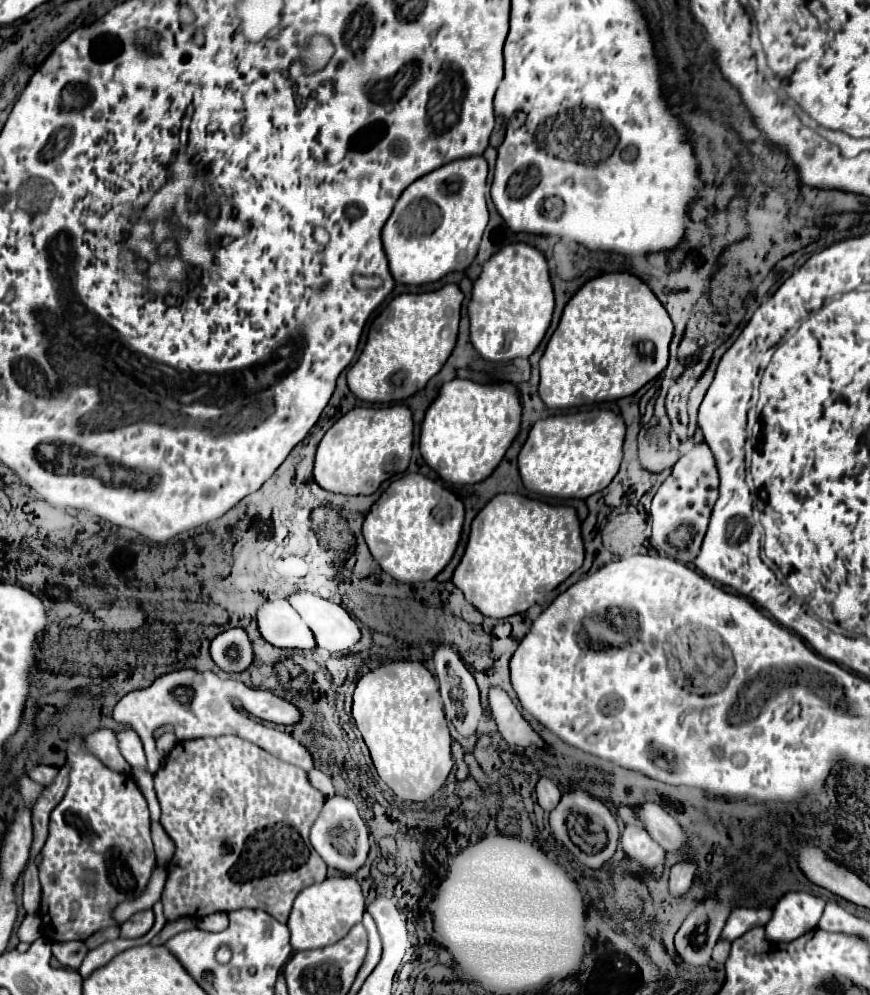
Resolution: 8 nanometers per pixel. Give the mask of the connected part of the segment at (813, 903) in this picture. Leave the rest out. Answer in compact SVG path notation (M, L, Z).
M790 892L772 908L772 920L766 924L766 938L772 942L790 942L808 930L814 930L824 910L824 900L806 892Z

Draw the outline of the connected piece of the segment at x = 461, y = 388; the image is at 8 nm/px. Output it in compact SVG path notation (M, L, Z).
M454 378L440 388L436 400L426 410L420 434L422 458L448 482L482 482L500 464L506 450L518 436L520 414L522 406L516 384L478 384Z

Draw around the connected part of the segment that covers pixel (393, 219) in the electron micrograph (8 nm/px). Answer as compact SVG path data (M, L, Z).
M474 156L446 164L418 178L402 192L382 230L384 252L396 282L436 282L442 276L466 270L472 264L488 224L486 176L486 160L482 156Z

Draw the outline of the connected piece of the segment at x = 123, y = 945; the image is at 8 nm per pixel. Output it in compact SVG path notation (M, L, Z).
M146 934L142 938L136 938L136 940L118 938L118 940L112 940L112 942L104 942L102 946L90 950L90 954L86 956L86 960L82 962L82 968L78 968L78 972L80 972L82 978L88 978L96 968L104 966L108 960L112 960L122 950L128 950L132 946L142 946L142 944L148 944L148 942L150 942L150 938L146 938Z

